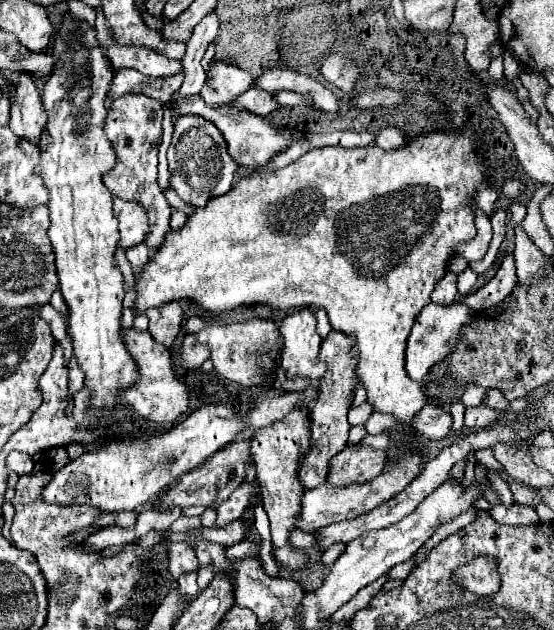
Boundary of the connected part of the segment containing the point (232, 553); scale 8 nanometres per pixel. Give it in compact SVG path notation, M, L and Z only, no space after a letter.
M249 539L240 540L240 542L232 544L232 546L228 546L228 548L226 548L226 554L228 554L230 560L246 557L260 559L259 545Z

